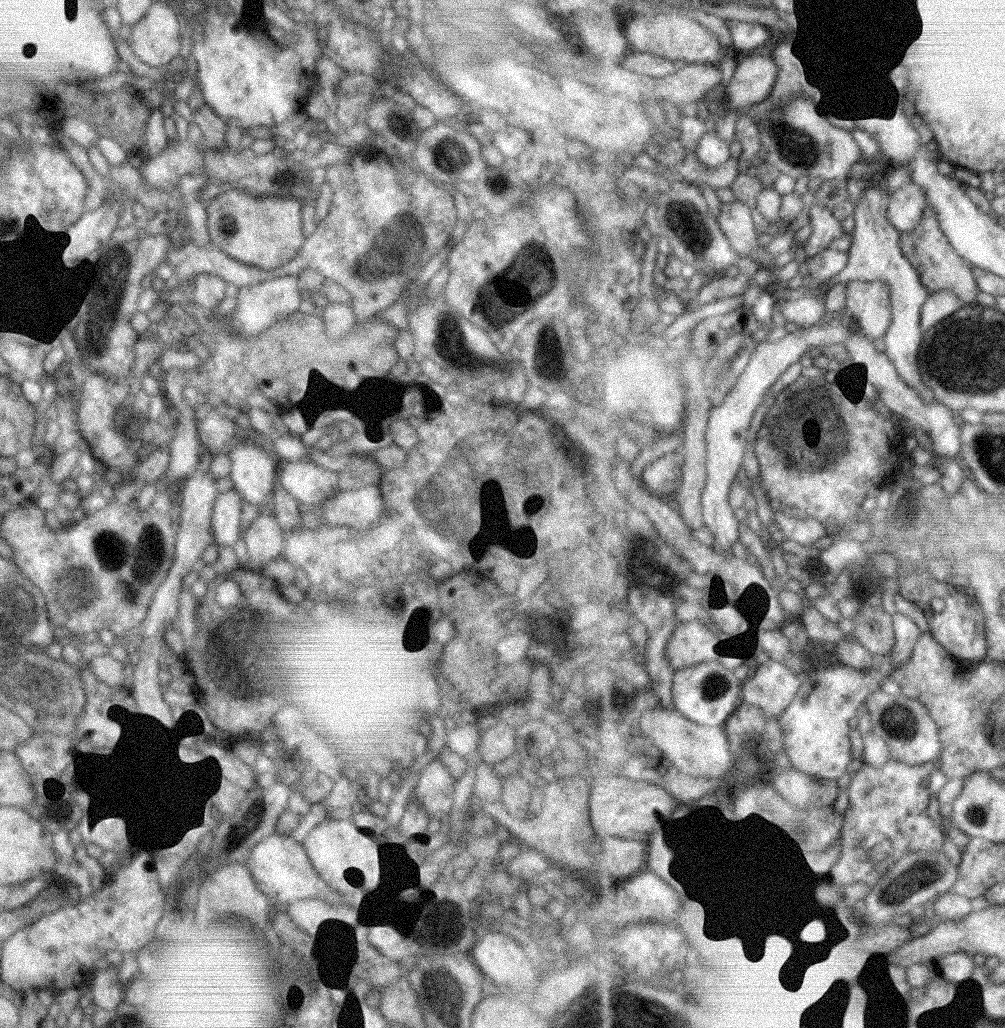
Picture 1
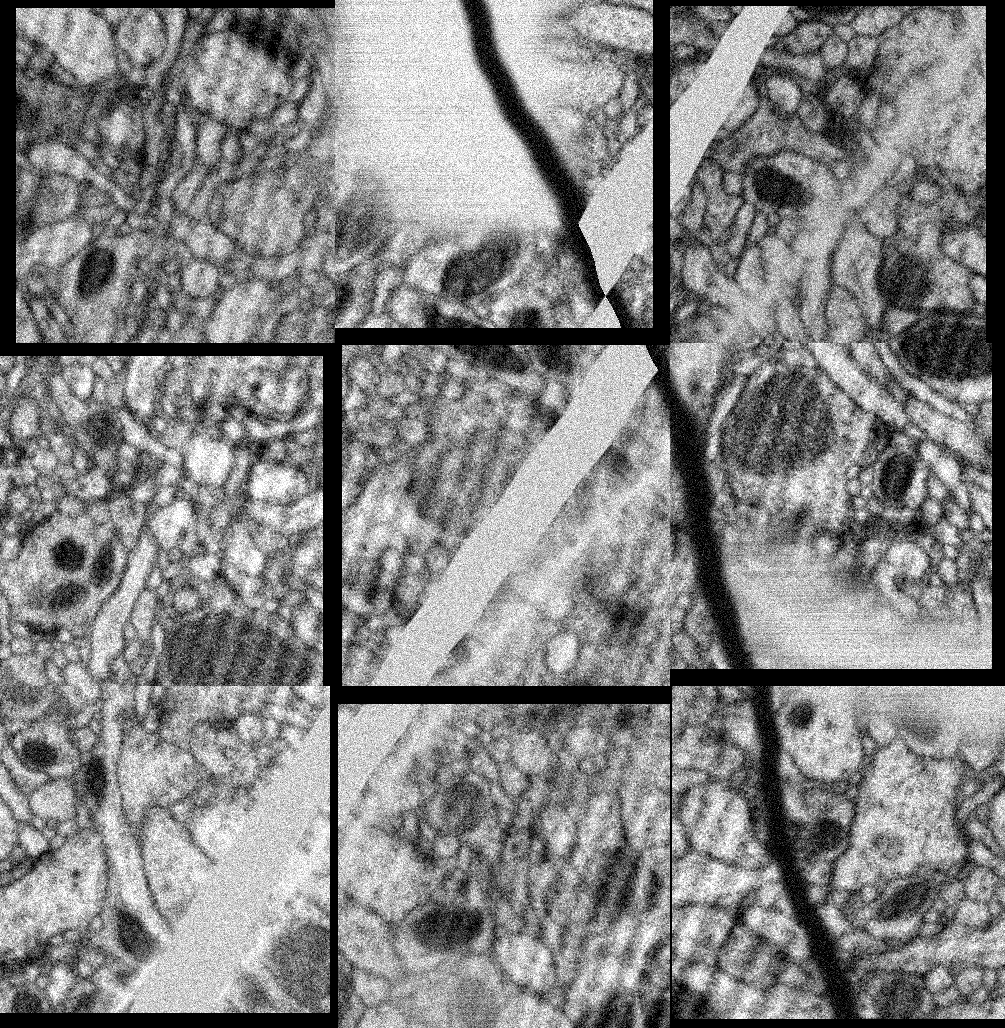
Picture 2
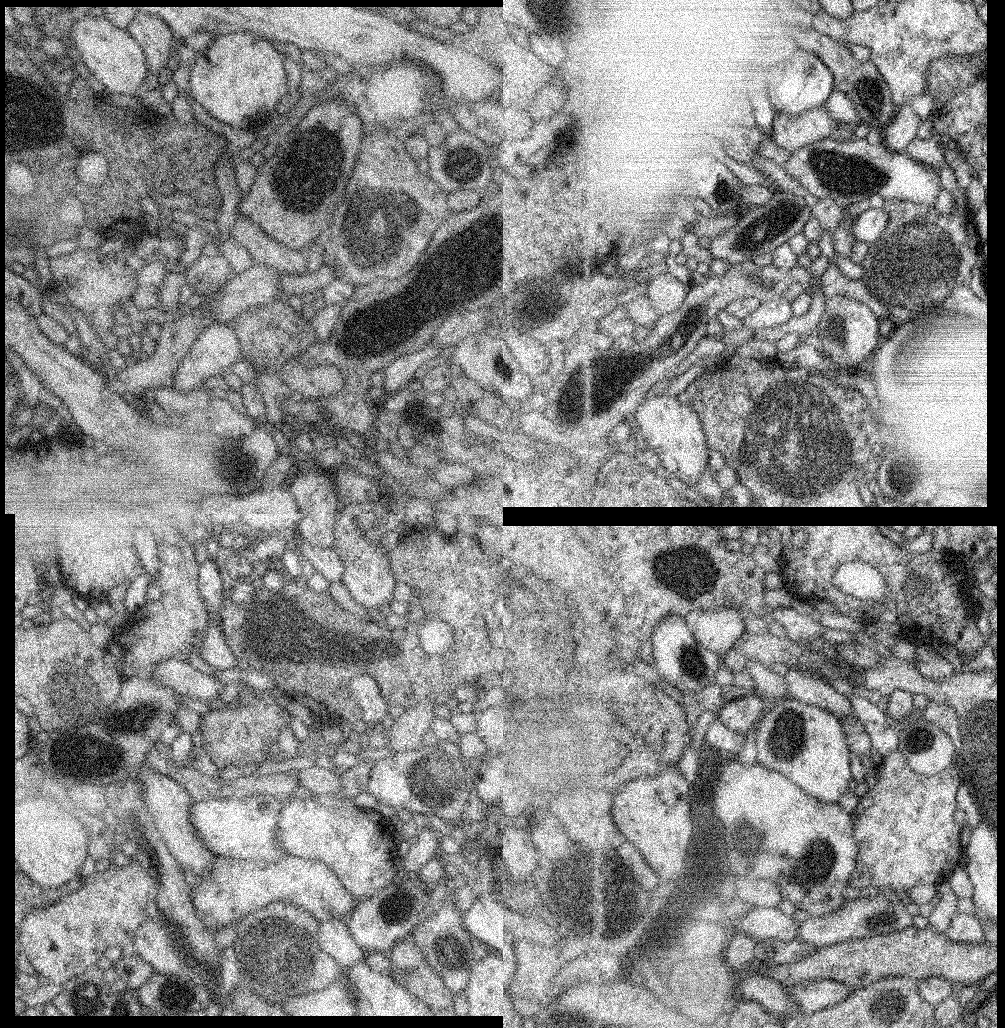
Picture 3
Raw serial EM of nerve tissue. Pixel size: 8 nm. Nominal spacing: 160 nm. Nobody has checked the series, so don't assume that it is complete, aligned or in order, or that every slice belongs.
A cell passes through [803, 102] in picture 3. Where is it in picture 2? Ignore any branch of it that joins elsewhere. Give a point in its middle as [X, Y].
[786, 94]

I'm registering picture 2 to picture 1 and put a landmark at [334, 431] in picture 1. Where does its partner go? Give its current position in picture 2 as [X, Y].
[303, 435]

